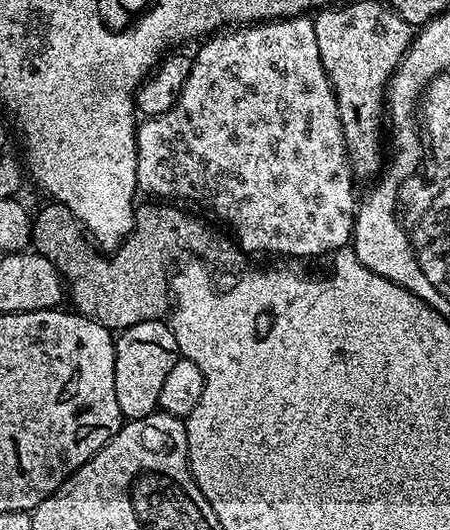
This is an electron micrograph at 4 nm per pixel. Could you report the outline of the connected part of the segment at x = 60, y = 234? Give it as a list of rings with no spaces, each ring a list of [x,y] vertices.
[[[166,201],[146,202],[150,203],[137,204],[134,230],[113,248],[112,254],[102,253],[106,255],[98,255],[99,248],[93,242],[86,243],[83,228],[62,203],[47,202],[47,207],[40,208],[38,215],[36,211],[32,219],[33,238],[42,242],[41,254],[48,256],[62,272],[68,299],[74,302],[73,310],[104,325],[111,333],[126,331],[132,325],[140,325],[140,321],[162,319],[171,310],[168,272],[175,266],[174,258],[182,247],[194,254],[191,256],[206,261],[230,247],[229,238],[221,239],[204,220],[181,211],[181,206]]]

